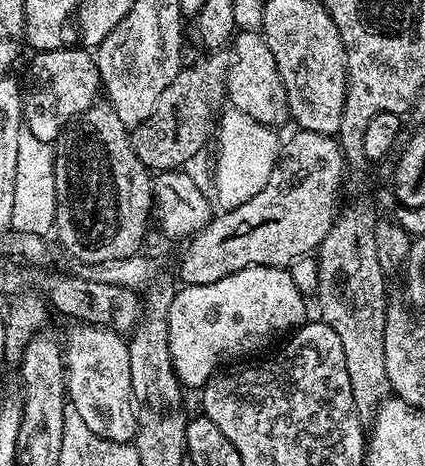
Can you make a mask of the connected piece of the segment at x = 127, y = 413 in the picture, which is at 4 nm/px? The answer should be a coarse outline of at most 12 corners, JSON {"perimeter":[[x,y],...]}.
{"perimeter":[[74,325],[63,342],[68,405],[108,442],[132,443],[128,341]]}

